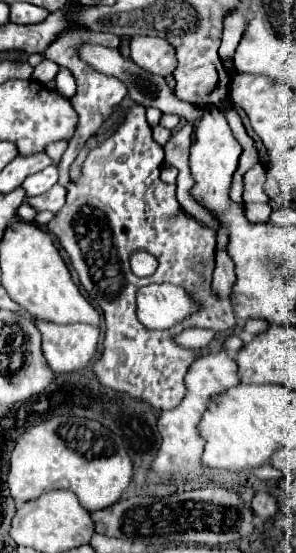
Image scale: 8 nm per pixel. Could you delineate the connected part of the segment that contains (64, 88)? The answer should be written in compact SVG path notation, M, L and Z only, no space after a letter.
M60 68L58 76L56 76L56 88L60 94L66 94L66 98L72 98L76 94L76 80L70 74L70 70Z

